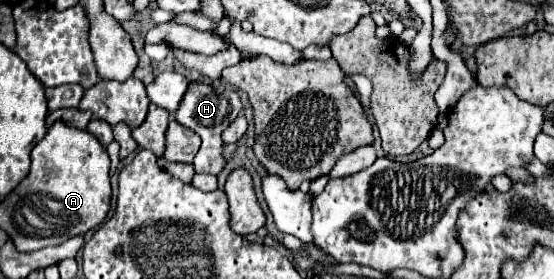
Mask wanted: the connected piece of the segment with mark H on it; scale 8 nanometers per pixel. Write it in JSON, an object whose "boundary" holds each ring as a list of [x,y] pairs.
{"boundary":[[[190,83],[190,91],[186,91],[186,99],[182,99],[182,107],[178,107],[174,117],[184,127],[190,127],[192,131],[196,131],[202,139],[202,147],[194,157],[196,173],[214,173],[214,175],[220,173],[220,169],[224,167],[224,157],[222,157],[224,143],[220,139],[220,133],[240,115],[242,109],[244,109],[244,105],[232,87]]]}

